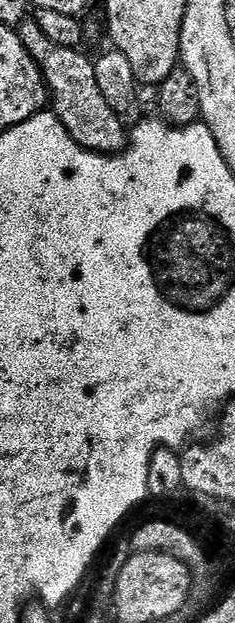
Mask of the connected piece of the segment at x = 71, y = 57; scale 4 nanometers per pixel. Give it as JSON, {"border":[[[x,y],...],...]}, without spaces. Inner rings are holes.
{"border":[[[27,19],[18,29],[24,47],[33,55],[34,62],[42,69],[46,79],[49,100],[52,102],[52,112],[58,116],[60,123],[86,149],[96,153],[113,155],[122,152],[128,144],[128,125],[123,118],[104,99],[104,91],[100,91],[100,83],[96,83],[94,61],[85,57],[82,49],[60,47],[60,43],[52,43],[48,35],[38,26],[37,20]]]}

